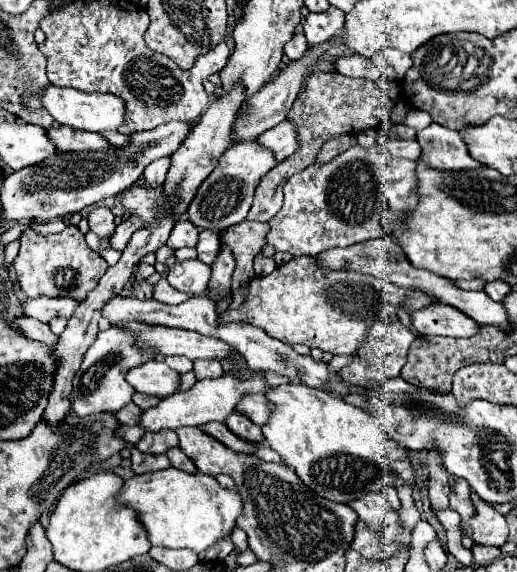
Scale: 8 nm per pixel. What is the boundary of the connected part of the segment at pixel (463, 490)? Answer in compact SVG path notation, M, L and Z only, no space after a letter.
M457 479L455 481L455 487L449 495L449 501L451 501L451 509L457 511L461 515L461 519L473 519L475 517L475 507L469 503L469 485L465 485L463 479Z

